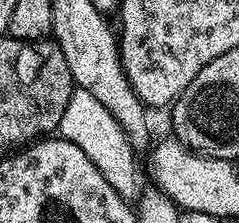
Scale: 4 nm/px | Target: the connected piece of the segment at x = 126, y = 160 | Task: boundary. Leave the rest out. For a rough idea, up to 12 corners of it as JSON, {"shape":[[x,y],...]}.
{"shape":[[77,89],[60,138],[124,199],[142,194],[138,152],[115,117]]}

